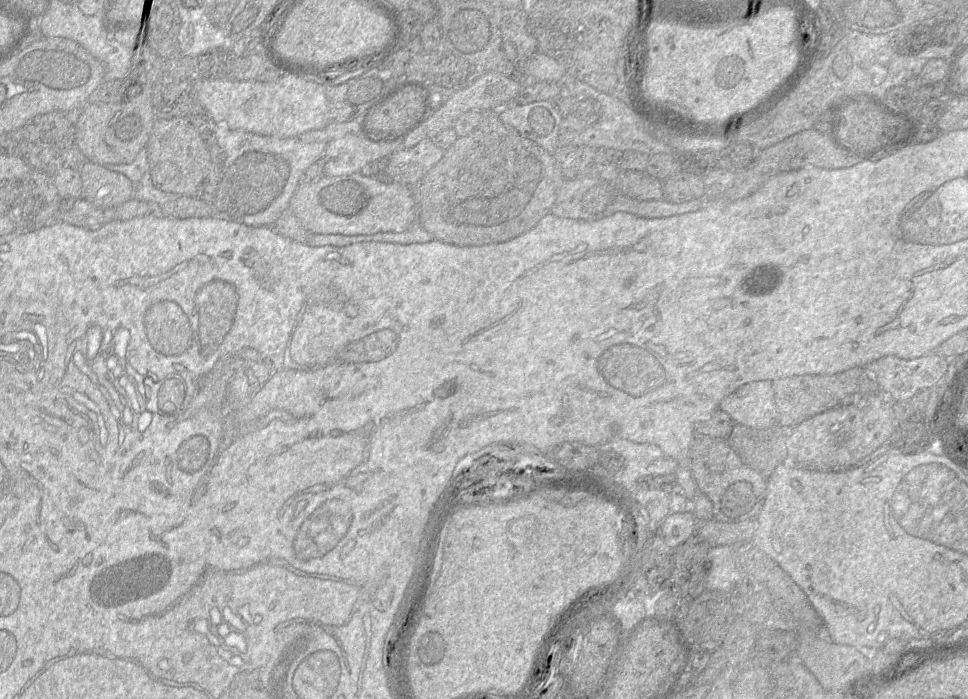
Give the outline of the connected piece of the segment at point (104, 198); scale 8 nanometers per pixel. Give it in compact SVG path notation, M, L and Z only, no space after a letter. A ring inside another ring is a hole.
M87 161L79 171L82 197L100 208L117 207L134 196L135 185L123 174Z

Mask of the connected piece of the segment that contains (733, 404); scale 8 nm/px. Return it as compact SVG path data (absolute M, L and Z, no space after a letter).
M754 381L739 387L725 397L718 409L726 412L734 423L766 429L776 425L776 404L772 382Z

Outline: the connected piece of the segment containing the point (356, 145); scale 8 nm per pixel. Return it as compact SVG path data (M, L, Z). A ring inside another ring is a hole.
M359 134L345 135L326 143L323 175L348 176L359 173L370 162L389 157L403 149L403 140L392 143L374 143Z

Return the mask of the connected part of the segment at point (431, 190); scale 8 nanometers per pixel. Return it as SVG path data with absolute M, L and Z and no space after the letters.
M482 111L482 120L478 127L465 137L458 137L457 140L447 150L444 150L442 159L418 182L412 189L412 196L417 207L417 220L420 225L430 234L434 240L454 246L484 246L488 244L498 244L511 240L531 228L533 228L545 215L551 213L551 208L555 202L559 190L563 184L562 176L554 153L549 153L534 141L522 136L514 128L504 124L498 111Z

